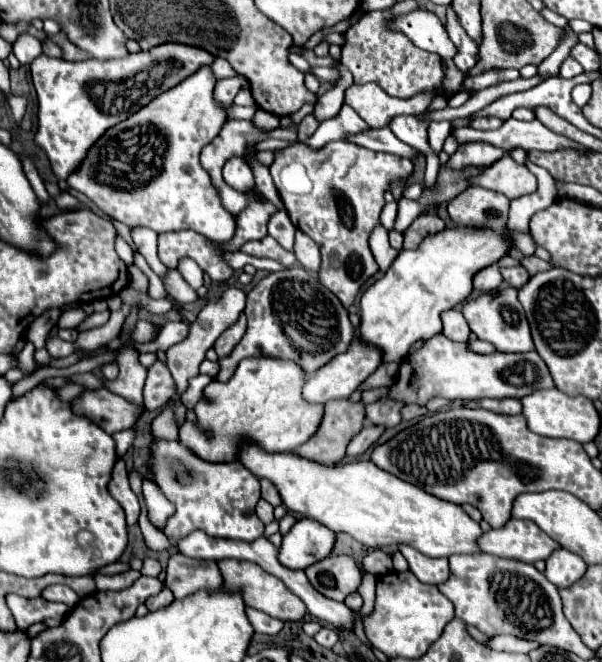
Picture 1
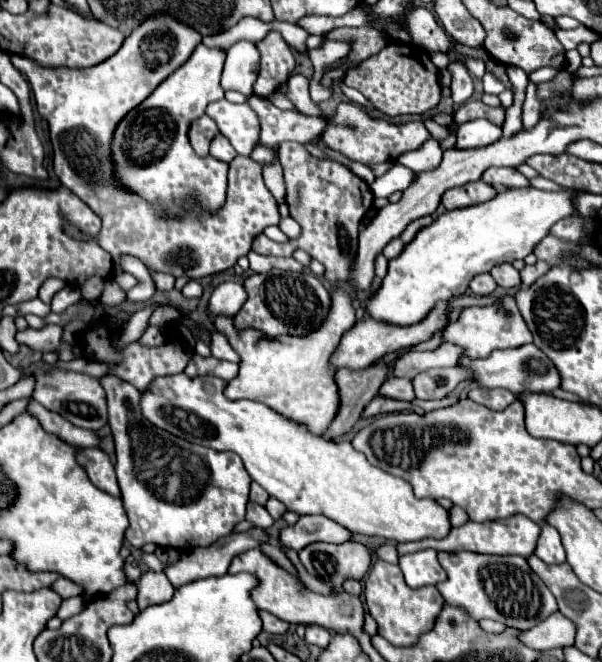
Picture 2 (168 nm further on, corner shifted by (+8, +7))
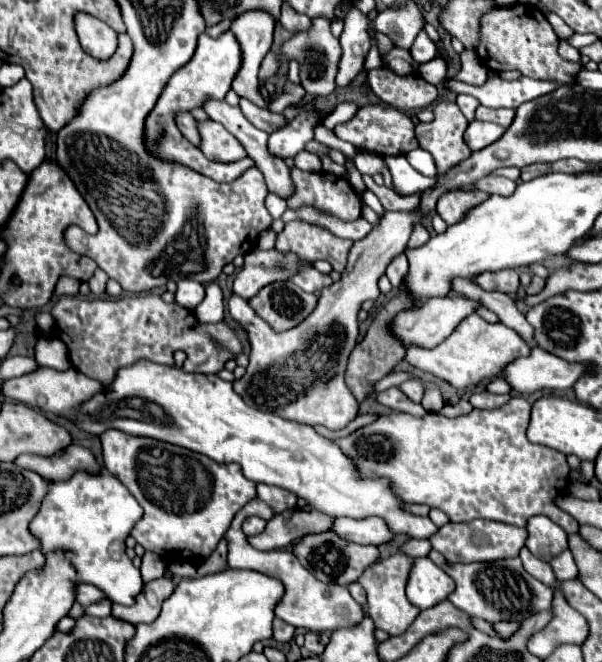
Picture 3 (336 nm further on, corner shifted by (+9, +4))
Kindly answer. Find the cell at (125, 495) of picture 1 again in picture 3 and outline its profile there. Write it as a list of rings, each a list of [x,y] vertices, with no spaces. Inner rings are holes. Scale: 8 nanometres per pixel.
[[[69,445],[65,451],[59,451],[57,455],[51,455],[51,457],[19,455],[15,463],[21,467],[29,467],[31,471],[53,481],[65,481],[75,471],[85,471],[93,475],[101,471],[101,465],[97,463],[95,455],[81,445]]]

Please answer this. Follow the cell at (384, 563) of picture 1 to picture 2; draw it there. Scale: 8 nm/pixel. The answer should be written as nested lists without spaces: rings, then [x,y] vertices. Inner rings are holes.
[[[384,544],[384,546],[380,546],[380,548],[376,550],[376,556],[382,558],[382,560],[388,560],[388,562],[398,564],[398,550],[396,550],[394,544]]]

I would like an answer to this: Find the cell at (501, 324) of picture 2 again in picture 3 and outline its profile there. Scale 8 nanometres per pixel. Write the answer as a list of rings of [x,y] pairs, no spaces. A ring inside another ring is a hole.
[[[471,313],[437,347],[433,347],[433,349],[409,347],[407,361],[417,369],[429,371],[429,373],[449,381],[453,387],[467,387],[467,385],[483,383],[485,379],[499,377],[501,367],[505,367],[505,363],[511,363],[513,359],[517,359],[521,355],[529,355],[529,351],[531,351],[529,343],[515,329],[511,329],[503,323],[487,323],[479,315]]]

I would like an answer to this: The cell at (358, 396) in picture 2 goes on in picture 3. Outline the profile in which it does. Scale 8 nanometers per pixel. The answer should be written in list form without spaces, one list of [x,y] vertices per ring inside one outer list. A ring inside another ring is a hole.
[[[401,289],[399,295],[397,295],[395,299],[391,299],[391,301],[379,311],[379,315],[377,315],[375,321],[371,323],[371,327],[369,327],[365,339],[363,339],[363,341],[353,349],[353,353],[349,355],[349,363],[347,363],[347,371],[345,371],[345,383],[347,383],[347,387],[351,389],[351,393],[355,395],[355,399],[357,399],[359,403],[363,403],[367,397],[371,397],[371,395],[375,393],[373,385],[375,385],[379,379],[387,377],[387,375],[393,371],[393,367],[405,357],[405,345],[403,345],[403,343],[397,343],[397,339],[393,339],[393,337],[389,335],[387,325],[389,325],[389,321],[393,319],[393,315],[397,315],[399,311],[405,311],[407,307],[409,307],[407,295],[405,295],[405,291]]]

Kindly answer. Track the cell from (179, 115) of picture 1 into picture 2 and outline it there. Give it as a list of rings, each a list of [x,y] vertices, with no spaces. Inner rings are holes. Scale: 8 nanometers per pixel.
[[[198,44],[192,56],[188,58],[186,64],[182,64],[176,72],[172,72],[134,112],[130,112],[116,128],[114,132],[114,142],[112,142],[112,158],[116,164],[116,174],[118,180],[128,188],[130,192],[136,192],[144,196],[160,214],[180,214],[182,212],[182,202],[190,196],[196,194],[198,200],[202,200],[202,208],[206,210],[218,210],[220,204],[226,198],[226,174],[228,174],[228,164],[222,164],[220,160],[212,156],[198,156],[190,142],[188,142],[188,128],[190,124],[204,116],[204,110],[210,102],[222,100],[224,90],[220,86],[220,76],[224,68],[226,52],[220,48],[208,48],[204,44]]]

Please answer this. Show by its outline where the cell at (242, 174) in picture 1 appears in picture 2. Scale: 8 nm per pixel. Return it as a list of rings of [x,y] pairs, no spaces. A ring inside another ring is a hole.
[[[218,134],[214,136],[214,140],[210,142],[210,154],[222,162],[232,162],[236,158],[236,150],[232,148],[230,140],[224,136],[224,134]]]

